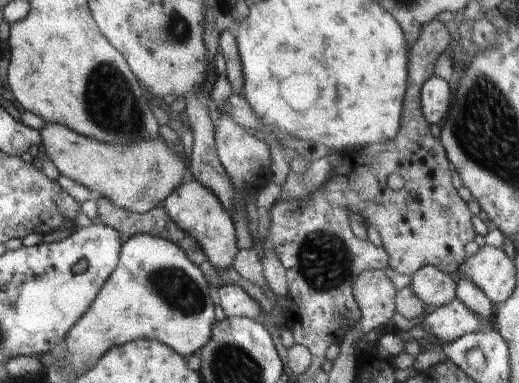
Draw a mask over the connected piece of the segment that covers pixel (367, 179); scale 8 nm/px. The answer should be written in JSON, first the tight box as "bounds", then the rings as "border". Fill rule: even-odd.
{"bounds":[321,18,477,277],"border":[[[436,18],[423,25],[419,38],[410,45],[407,53],[408,79],[403,99],[402,121],[396,137],[383,144],[354,148],[344,155],[344,162],[341,165],[330,163],[329,175],[321,186],[321,192],[330,204],[357,216],[365,224],[366,229],[372,227],[380,235],[382,247],[388,256],[388,266],[396,273],[408,277],[424,266],[435,267],[443,274],[456,273],[460,264],[466,259],[466,244],[474,242],[474,237],[477,235],[471,222],[471,211],[452,185],[453,171],[445,149],[440,140],[432,136],[430,124],[426,121],[421,108],[422,85],[433,76],[437,57],[454,44],[454,37],[452,27]],[[391,173],[396,173],[404,179],[402,189],[394,191],[388,187],[386,181]]]}

